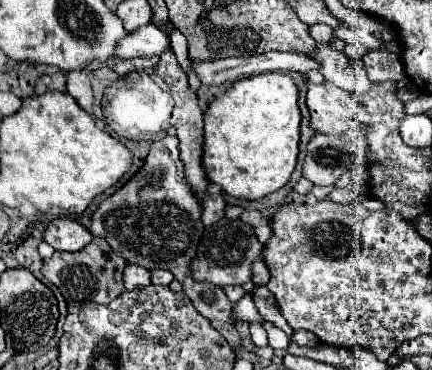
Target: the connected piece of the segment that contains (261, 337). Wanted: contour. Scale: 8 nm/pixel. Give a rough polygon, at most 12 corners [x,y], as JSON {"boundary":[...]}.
{"boundary":[[259,323],[249,325],[255,345],[267,345],[267,331]]}

